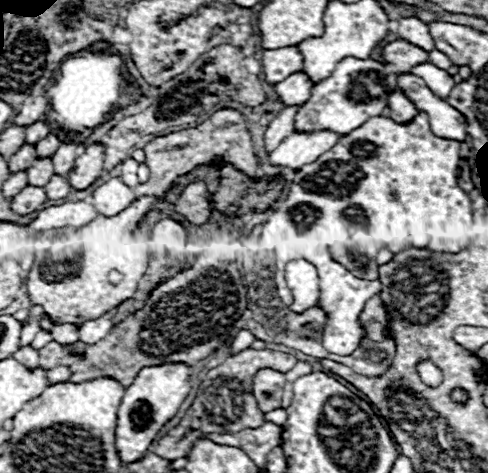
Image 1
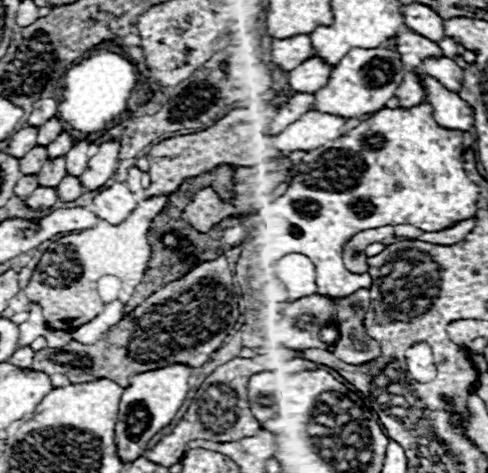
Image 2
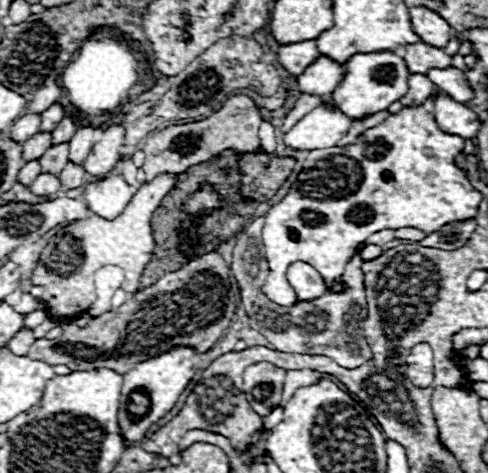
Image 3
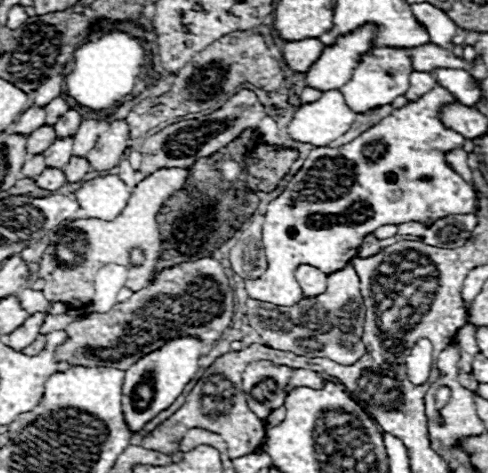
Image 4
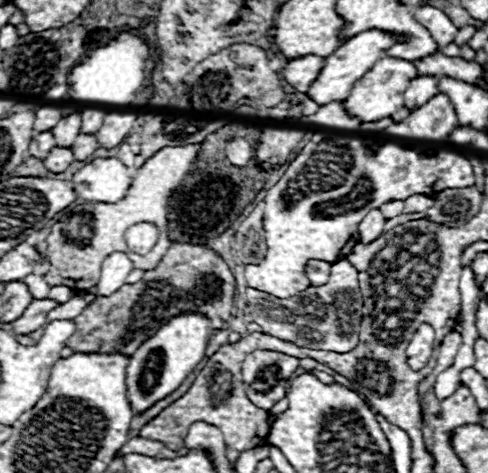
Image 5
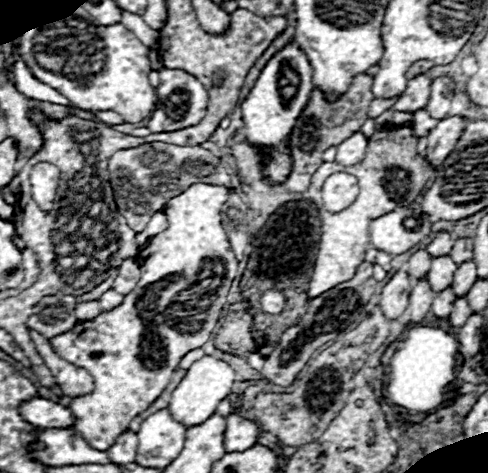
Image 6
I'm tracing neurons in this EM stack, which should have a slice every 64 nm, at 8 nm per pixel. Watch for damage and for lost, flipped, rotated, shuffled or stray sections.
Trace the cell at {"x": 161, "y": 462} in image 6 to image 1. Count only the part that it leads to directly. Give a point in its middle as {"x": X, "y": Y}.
{"x": 359, "y": 90}

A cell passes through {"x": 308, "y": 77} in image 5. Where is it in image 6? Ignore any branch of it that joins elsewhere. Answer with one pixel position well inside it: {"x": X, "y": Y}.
{"x": 239, "y": 434}

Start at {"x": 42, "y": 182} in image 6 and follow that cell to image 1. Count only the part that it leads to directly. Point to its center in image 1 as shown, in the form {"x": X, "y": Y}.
{"x": 427, "y": 370}

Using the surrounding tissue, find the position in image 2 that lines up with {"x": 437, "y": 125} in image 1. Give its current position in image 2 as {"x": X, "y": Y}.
{"x": 442, "y": 116}

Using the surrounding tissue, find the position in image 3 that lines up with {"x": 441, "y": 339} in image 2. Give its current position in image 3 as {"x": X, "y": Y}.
{"x": 442, "y": 347}

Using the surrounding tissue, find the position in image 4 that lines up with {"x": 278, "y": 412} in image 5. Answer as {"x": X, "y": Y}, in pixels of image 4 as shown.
{"x": 276, "y": 421}

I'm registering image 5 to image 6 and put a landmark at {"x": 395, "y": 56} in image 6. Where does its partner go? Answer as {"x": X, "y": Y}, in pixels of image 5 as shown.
{"x": 45, "y": 353}

